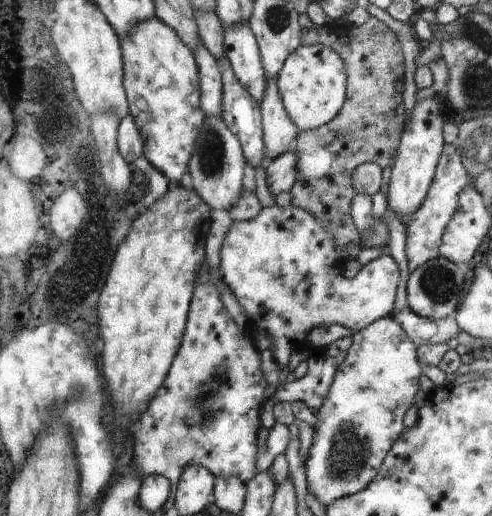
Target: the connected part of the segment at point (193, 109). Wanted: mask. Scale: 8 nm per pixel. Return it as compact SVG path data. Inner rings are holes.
M157 18L135 26L131 36L121 37L118 34L118 38L125 64L124 88L127 92L129 109L144 140L142 155L170 180L171 185L181 185L180 180L183 174L188 172L188 162L193 152L195 137L206 118L206 113L200 107L201 76L195 56L176 29Z

